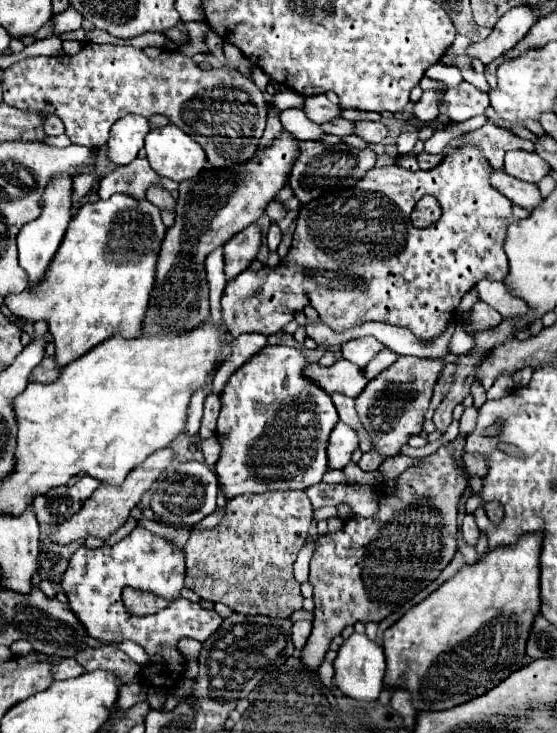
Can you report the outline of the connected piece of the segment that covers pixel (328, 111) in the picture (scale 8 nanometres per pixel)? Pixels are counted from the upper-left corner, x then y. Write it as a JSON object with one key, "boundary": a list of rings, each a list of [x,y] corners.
{"boundary":[[[324,94],[306,98],[304,112],[312,122],[318,122],[318,124],[326,124],[326,122],[332,122],[334,118],[342,118],[342,108],[334,106]]]}

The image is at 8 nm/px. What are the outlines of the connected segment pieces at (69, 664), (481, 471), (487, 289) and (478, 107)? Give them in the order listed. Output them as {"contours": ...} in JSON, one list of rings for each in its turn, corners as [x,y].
{"contours":[[[[64,658],[62,662],[58,662],[54,666],[52,672],[54,672],[54,680],[64,680],[64,678],[72,678],[72,676],[76,678],[78,674],[84,672],[84,668],[80,668],[76,658]]],[[[464,454],[462,462],[468,468],[470,476],[486,476],[486,472],[488,472],[488,466],[486,466],[488,462],[480,454]]],[[[482,280],[476,284],[478,298],[492,308],[496,308],[504,318],[506,316],[524,316],[528,312],[528,304],[518,298],[516,294],[510,292],[510,288],[504,282],[492,282],[492,280]]],[[[462,82],[456,90],[446,90],[440,112],[444,110],[450,116],[450,120],[454,120],[454,122],[464,122],[472,116],[484,114],[488,104],[490,104],[490,100],[488,100],[486,92],[478,90],[476,86],[472,86],[468,82]]]]}

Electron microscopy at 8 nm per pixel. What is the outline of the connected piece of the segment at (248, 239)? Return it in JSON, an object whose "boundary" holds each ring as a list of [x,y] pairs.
{"boundary":[[[250,224],[242,232],[238,232],[226,246],[224,246],[224,260],[226,260],[226,278],[232,280],[240,272],[244,272],[250,262],[256,258],[262,246],[262,232],[256,224]]]}

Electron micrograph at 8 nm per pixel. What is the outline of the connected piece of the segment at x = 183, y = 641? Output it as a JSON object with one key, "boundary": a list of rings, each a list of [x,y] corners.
{"boundary":[[[180,638],[180,642],[178,642],[178,650],[180,650],[180,654],[186,660],[196,658],[198,652],[200,652],[200,648],[202,648],[202,644],[198,640],[192,640],[192,638]]]}

